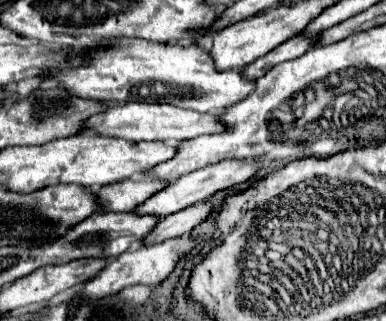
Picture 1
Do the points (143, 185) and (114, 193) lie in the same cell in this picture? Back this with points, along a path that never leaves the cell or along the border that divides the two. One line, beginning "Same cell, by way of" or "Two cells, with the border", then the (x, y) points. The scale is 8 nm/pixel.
Same cell, by way of (117, 196)

